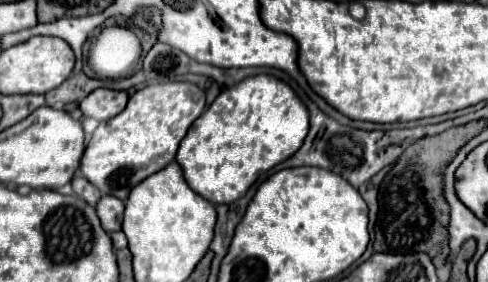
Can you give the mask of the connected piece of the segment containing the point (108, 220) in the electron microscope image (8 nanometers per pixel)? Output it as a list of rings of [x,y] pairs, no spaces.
[[[110,195],[102,197],[98,201],[98,205],[96,205],[96,213],[98,213],[102,229],[106,233],[120,231],[120,227],[122,227],[122,213],[124,213],[124,203],[120,199],[114,199]]]

